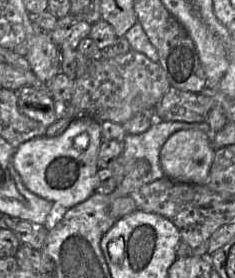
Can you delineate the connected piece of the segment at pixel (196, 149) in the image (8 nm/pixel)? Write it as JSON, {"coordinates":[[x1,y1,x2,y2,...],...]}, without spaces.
{"coordinates":[[180,130,172,134,160,151,160,164,166,178,205,185,215,149,205,132]]}

